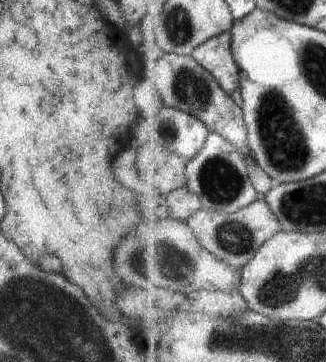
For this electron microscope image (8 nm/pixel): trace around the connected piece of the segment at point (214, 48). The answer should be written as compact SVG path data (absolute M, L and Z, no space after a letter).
M221 34L201 44L191 54L197 62L201 62L201 66L205 66L205 70L211 72L229 95L235 90L243 90L241 68L233 55L232 40L233 34Z

